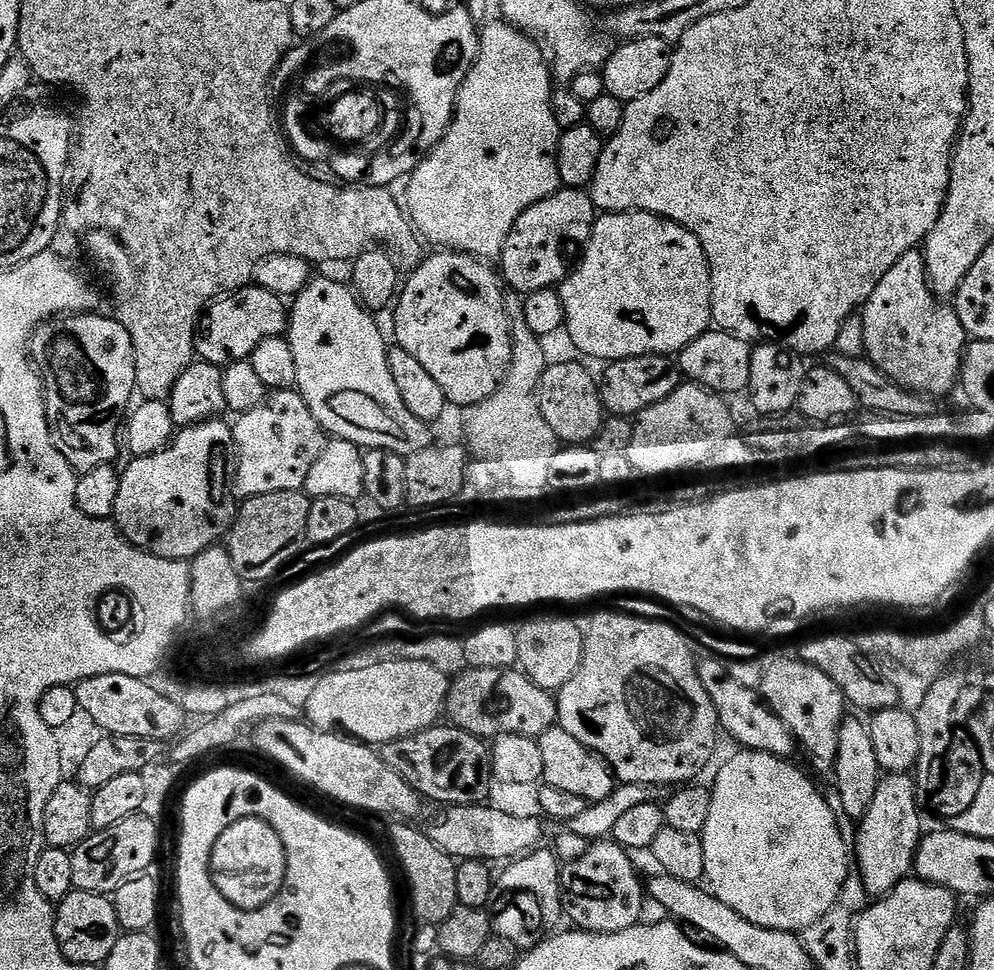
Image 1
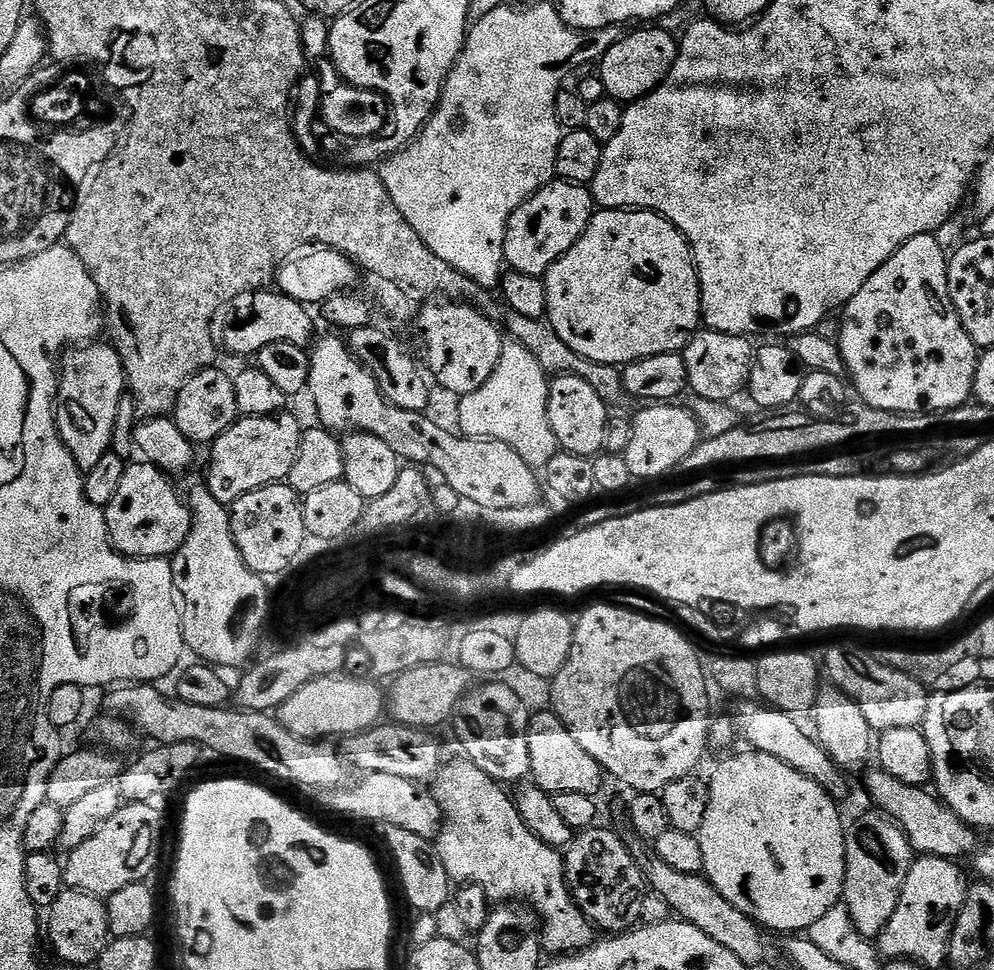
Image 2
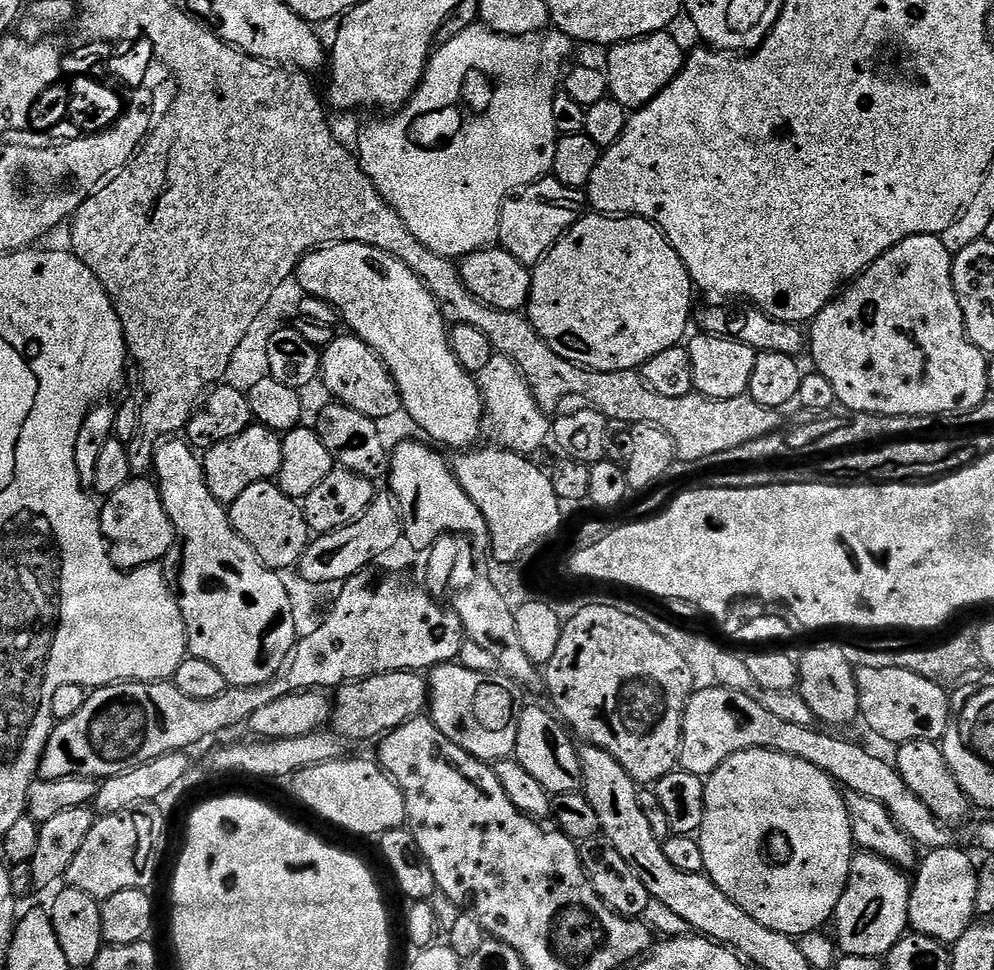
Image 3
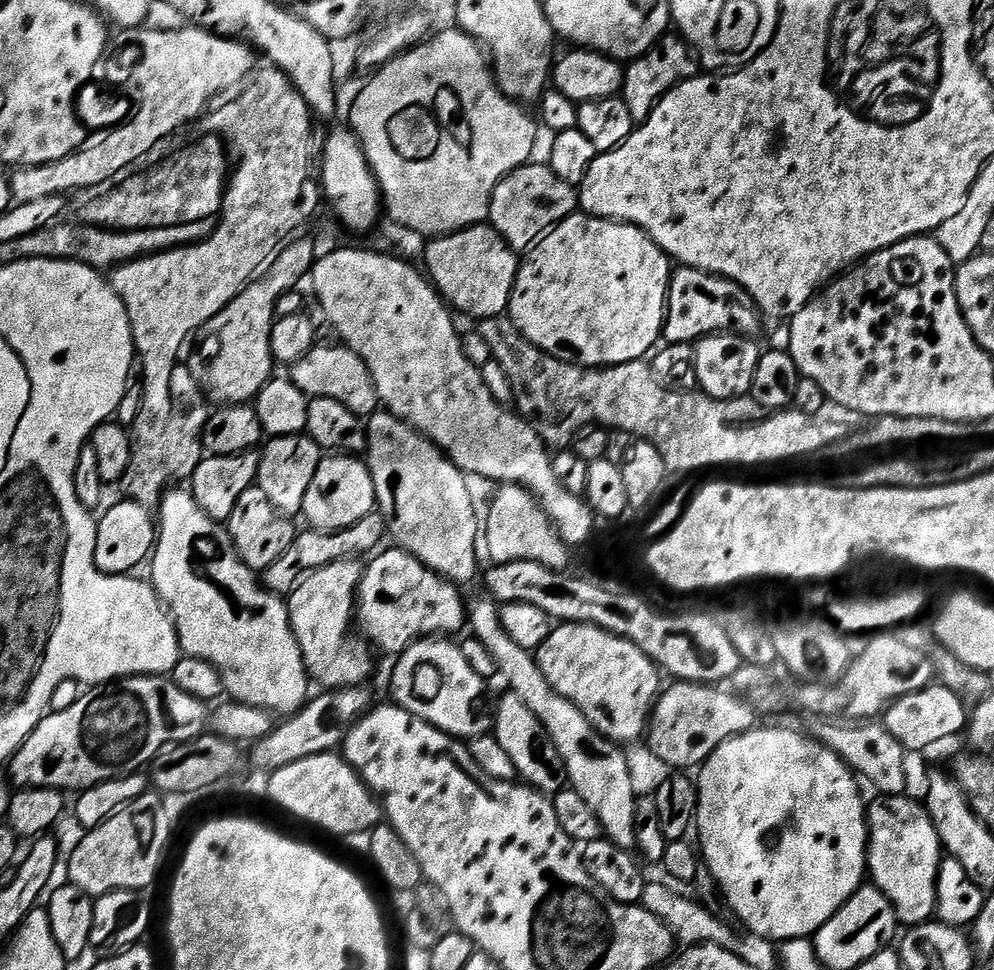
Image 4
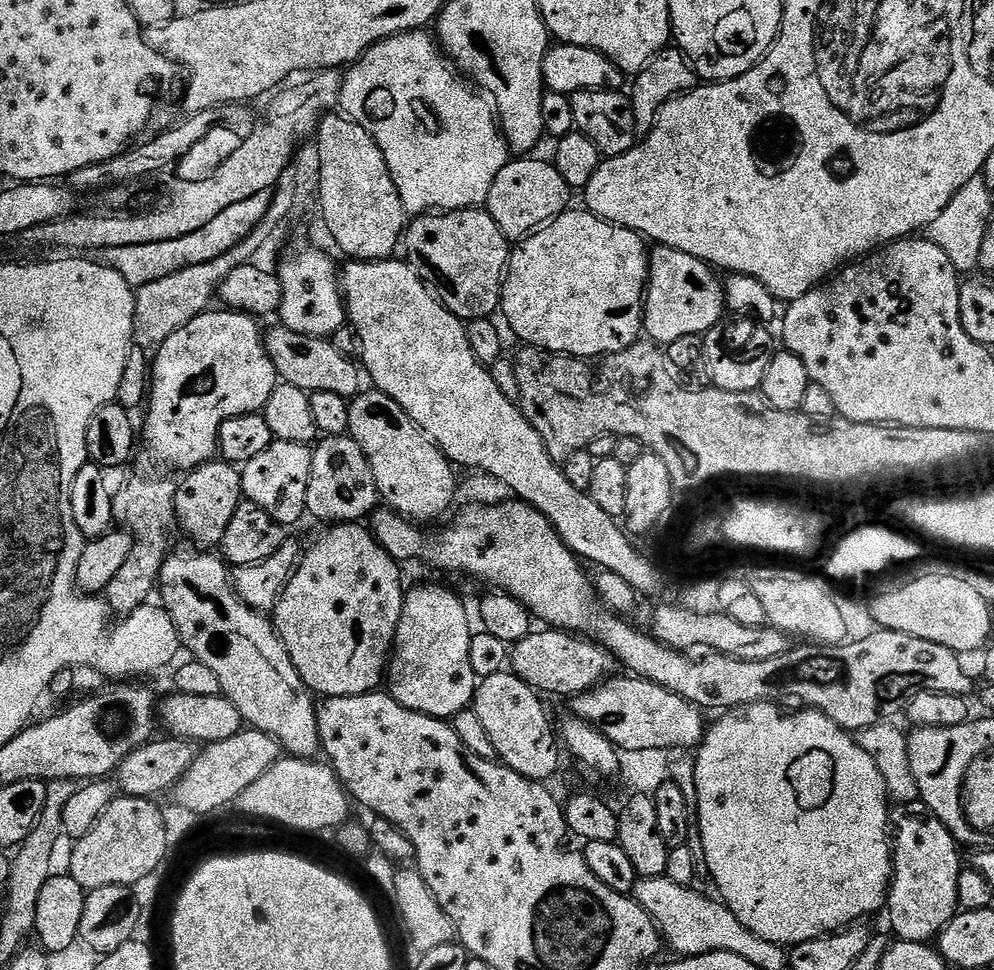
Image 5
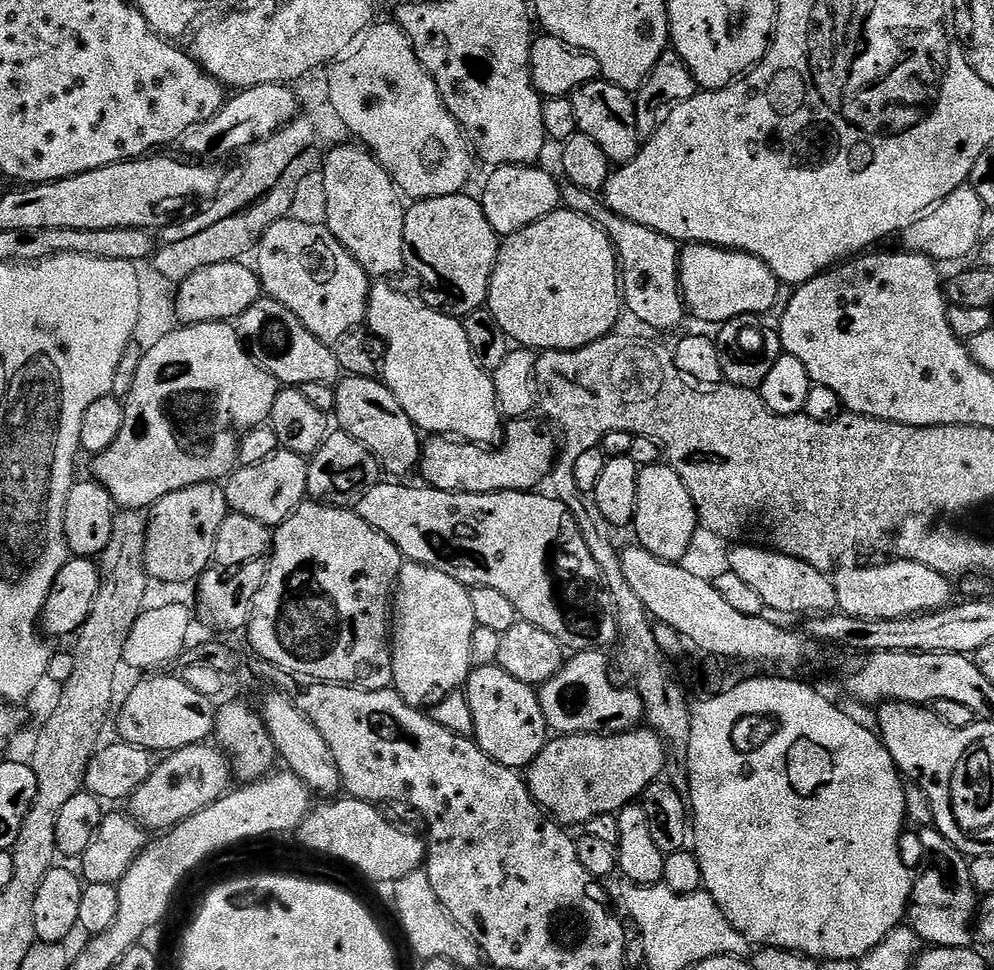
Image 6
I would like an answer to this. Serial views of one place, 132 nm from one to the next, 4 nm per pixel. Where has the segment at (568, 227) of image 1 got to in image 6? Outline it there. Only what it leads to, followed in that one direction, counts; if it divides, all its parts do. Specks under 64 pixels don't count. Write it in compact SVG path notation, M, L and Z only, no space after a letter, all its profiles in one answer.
M501 164L493 167L484 184L484 193L479 193L478 199L486 214L486 222L494 226L496 235L503 238L546 218L551 212L561 207L561 181L543 172L540 166L525 166L522 164Z

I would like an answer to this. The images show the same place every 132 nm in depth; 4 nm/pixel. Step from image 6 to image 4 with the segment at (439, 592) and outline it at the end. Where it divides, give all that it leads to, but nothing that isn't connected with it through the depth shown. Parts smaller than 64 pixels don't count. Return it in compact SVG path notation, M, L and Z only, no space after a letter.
M421 638L400 653L395 661L396 669L392 672L391 699L407 712L413 712L418 718L430 722L449 736L471 738L489 735L494 728L494 708L491 703L488 705L489 685L481 676L474 674L470 662L466 662L466 654L462 654L460 644L451 644L448 640L451 639Z

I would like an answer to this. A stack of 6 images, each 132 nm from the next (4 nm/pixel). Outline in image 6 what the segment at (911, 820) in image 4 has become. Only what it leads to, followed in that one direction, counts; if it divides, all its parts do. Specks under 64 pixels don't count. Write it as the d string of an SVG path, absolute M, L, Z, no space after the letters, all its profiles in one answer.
M925 827L921 832L924 833L920 836L920 844L928 855L928 868L918 872L912 885L912 901L908 903L906 917L907 927L913 928L916 936L928 946L969 947L974 940L978 893L970 882L968 860L935 827Z

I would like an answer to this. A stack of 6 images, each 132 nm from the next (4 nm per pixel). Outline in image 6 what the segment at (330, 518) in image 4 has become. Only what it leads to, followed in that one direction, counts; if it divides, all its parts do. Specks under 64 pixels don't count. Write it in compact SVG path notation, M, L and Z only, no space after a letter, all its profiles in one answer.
M339 430L328 435L308 460L308 496L318 504L351 509L381 480L382 469L371 450Z

